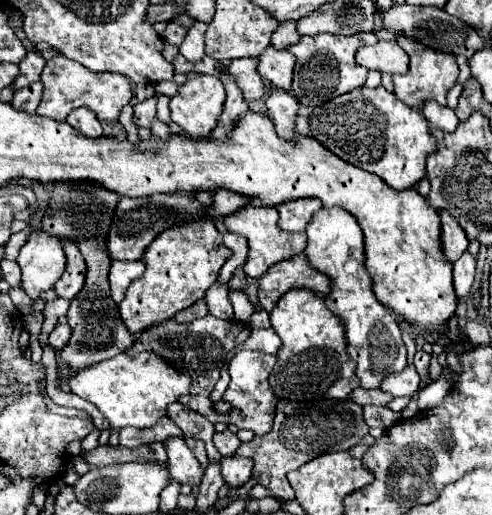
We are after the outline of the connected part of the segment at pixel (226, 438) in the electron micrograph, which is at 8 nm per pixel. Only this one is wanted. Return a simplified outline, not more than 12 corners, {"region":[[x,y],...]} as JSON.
{"region":[[230,430],[214,434],[220,456],[234,456],[240,440]]}

